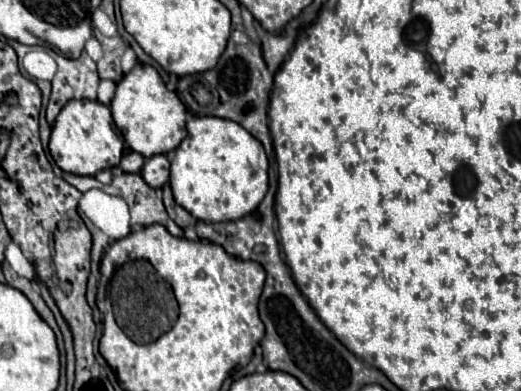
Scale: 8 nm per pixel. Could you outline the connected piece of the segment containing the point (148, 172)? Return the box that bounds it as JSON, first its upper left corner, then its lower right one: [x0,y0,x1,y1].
[141,154,169,188]

